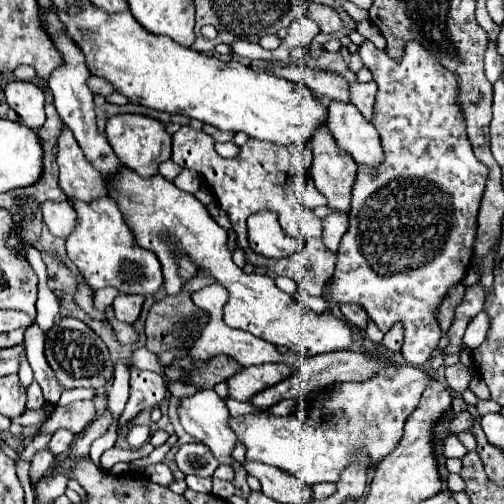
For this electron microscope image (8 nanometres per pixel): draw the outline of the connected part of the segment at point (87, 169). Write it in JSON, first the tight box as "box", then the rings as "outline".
{"box":[57,128,107,202],"outline":[[[63,128],[57,138],[57,164],[59,186],[69,198],[89,202],[107,194],[107,188],[101,186],[103,178],[99,178],[99,172],[85,160],[83,150],[69,128]]]}

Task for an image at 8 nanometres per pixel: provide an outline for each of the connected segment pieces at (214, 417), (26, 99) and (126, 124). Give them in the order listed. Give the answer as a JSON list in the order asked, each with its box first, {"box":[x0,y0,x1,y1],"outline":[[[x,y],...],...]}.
[{"box":[179,390,235,466],"outline":[[[201,390],[189,398],[183,398],[181,400],[181,406],[179,406],[179,418],[181,418],[181,424],[183,428],[195,436],[199,442],[203,442],[217,458],[219,464],[225,464],[225,466],[233,466],[233,448],[235,448],[235,434],[231,432],[231,428],[227,426],[227,418],[229,418],[229,412],[227,412],[227,406],[225,402],[213,392],[213,390]]]},{"box":[5,80,45,130],"outline":[[[21,80],[7,82],[5,96],[7,96],[7,104],[19,114],[19,118],[25,126],[29,126],[31,130],[39,130],[43,126],[45,96],[35,84],[21,82]]]},{"box":[105,114,171,178],"outline":[[[119,114],[109,118],[105,136],[121,160],[123,166],[131,168],[139,176],[151,178],[159,172],[159,164],[171,158],[171,136],[165,132],[165,126],[153,118],[137,116],[137,114]]]}]

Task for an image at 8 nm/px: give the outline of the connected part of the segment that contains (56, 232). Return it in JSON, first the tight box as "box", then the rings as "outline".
{"box":[41,200,77,238],"outline":[[[65,200],[65,202],[43,202],[41,210],[43,210],[43,222],[47,224],[49,232],[55,238],[67,238],[73,232],[77,216],[75,216],[75,210],[73,210],[69,200]]]}

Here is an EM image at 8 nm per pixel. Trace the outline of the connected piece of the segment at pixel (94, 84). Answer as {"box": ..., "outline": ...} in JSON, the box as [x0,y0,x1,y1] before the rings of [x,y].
{"box":[87,76,115,96],"outline":[[[89,76],[87,86],[91,88],[91,92],[93,92],[93,94],[101,94],[101,96],[109,96],[111,92],[115,92],[115,90],[113,90],[113,86],[111,86],[107,80],[99,78],[99,76]]]}

